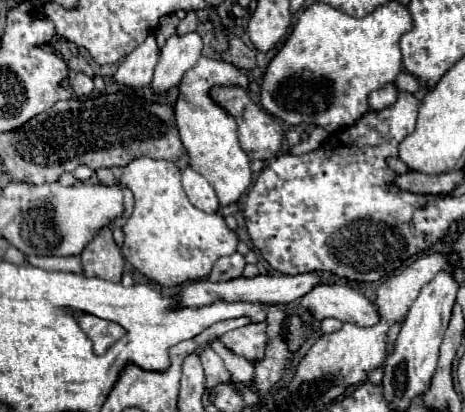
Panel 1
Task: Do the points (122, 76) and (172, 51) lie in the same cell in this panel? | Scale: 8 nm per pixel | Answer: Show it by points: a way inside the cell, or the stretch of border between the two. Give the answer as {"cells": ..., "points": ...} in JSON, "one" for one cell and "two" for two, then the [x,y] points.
{"cells":"two","points":[[151,86],[154,71],[160,58],[161,48]]}

